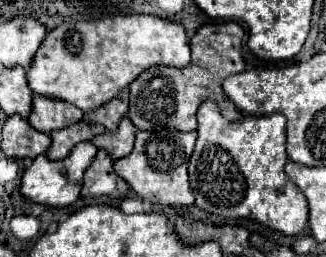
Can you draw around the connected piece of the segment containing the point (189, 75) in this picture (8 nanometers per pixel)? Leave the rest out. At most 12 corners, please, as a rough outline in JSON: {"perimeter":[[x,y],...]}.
{"perimeter":[[206,24],[184,68],[150,66],[130,84],[138,130],[196,130],[202,100],[244,70],[244,30]]}

